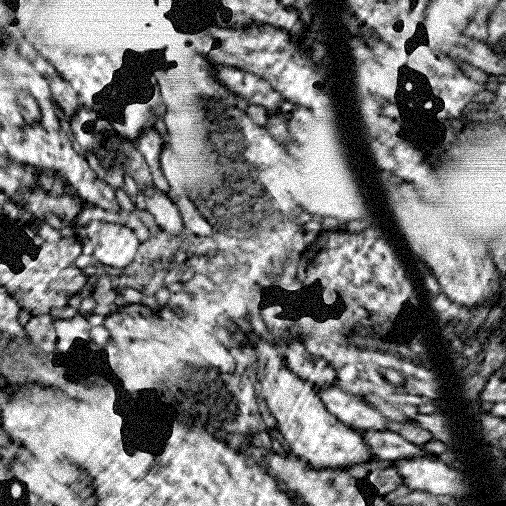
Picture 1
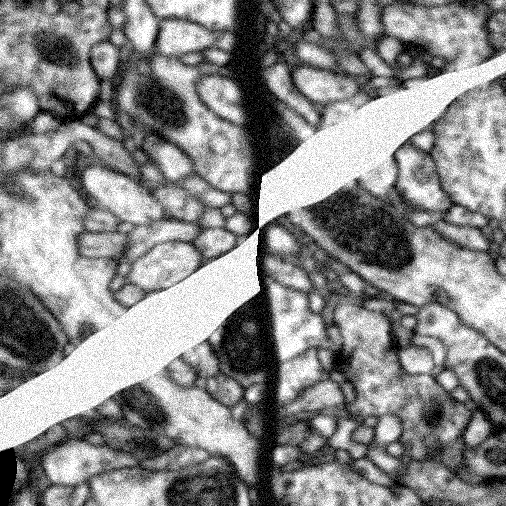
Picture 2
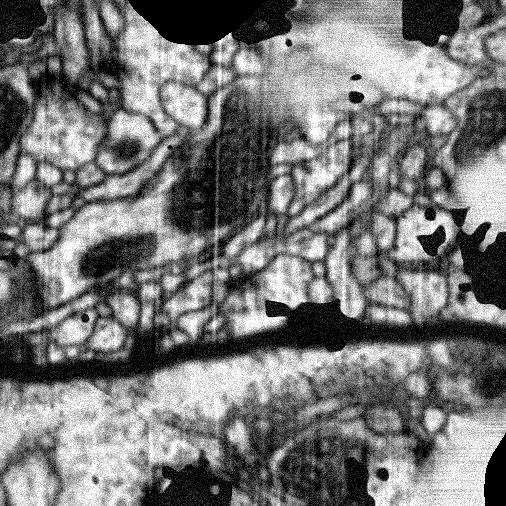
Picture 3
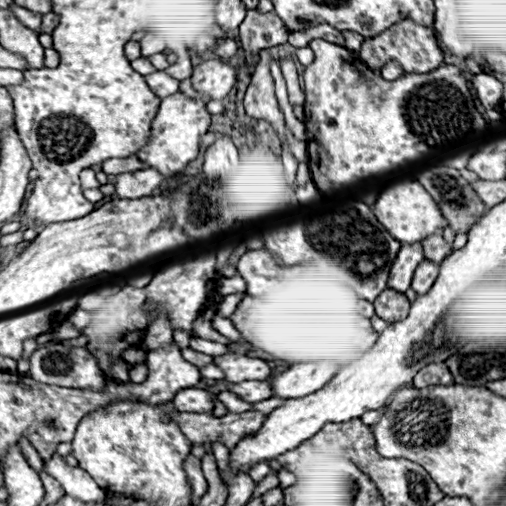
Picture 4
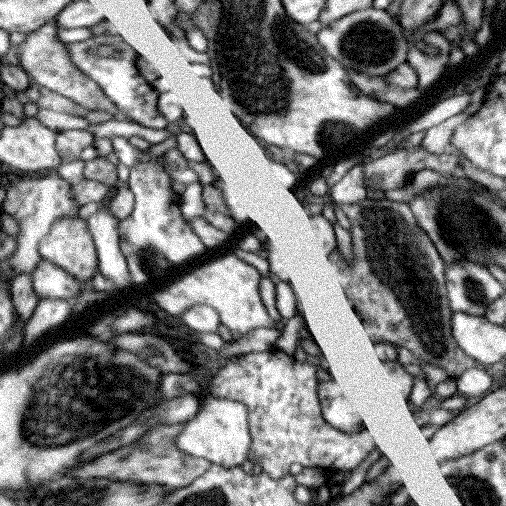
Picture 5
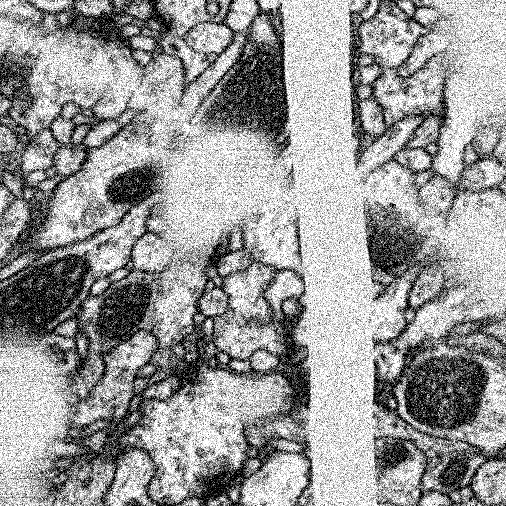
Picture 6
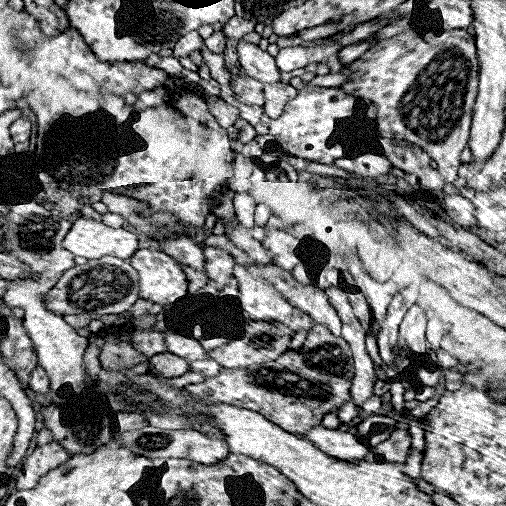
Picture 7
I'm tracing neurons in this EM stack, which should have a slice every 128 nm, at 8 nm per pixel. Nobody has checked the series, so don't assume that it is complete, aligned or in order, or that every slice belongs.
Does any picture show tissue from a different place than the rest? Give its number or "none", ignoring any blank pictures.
1

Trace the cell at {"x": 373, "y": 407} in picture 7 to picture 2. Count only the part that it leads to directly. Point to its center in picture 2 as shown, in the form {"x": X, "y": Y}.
{"x": 315, "y": 442}

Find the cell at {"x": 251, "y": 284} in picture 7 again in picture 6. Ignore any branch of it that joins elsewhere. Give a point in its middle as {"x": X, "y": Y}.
{"x": 245, "y": 294}

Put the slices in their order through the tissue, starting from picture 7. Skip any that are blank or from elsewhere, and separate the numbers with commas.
7, 4, 2, 6, 3, 5

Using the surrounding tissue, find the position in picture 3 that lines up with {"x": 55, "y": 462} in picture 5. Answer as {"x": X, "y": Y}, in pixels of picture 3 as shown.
{"x": 283, "y": 500}

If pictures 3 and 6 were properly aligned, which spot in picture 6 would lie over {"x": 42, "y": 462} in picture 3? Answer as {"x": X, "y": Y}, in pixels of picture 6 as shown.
{"x": 148, "y": 431}

